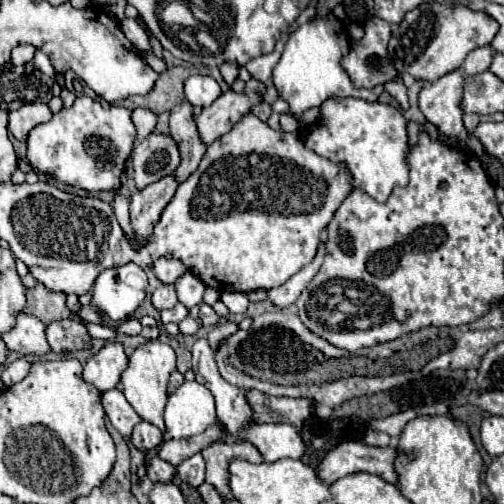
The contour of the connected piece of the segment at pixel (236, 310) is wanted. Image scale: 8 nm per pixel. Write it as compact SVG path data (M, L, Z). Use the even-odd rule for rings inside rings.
M223 292L221 302L233 312L233 314L245 314L249 306L249 298L243 292Z

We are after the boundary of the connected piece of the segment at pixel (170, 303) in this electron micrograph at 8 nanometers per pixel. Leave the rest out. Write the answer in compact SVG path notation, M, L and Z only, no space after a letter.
M161 284L153 296L151 296L151 302L157 310L167 310L167 308L173 308L179 300L177 300L177 290L173 284Z

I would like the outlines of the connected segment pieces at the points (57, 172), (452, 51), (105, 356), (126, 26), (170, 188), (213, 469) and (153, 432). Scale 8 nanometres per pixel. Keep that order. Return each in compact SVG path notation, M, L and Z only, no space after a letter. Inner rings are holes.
M77 94L71 108L63 108L49 122L35 126L27 138L27 160L37 172L53 176L57 182L87 192L109 192L121 186L127 160L135 144L131 110L117 104L101 104L85 94Z
M423 2L407 14L407 18L393 30L389 40L389 56L401 74L411 74L417 80L435 82L447 72L459 70L465 56L481 46L489 46L497 34L499 24L481 10L465 6L445 8L439 2Z
M119 342L105 344L83 366L83 380L93 384L99 392L115 388L121 380L121 372L127 368L127 354Z
M123 20L123 22L121 22L121 30L125 32L125 36L131 40L131 44L133 44L139 52L151 52L149 36L147 36L145 28L143 28L137 20Z
M171 176L171 178L159 180L157 184L151 184L145 190L139 190L131 196L131 202L129 202L131 228L139 242L145 242L153 234L153 228L159 222L163 208L171 202L177 186L179 184Z
M215 442L207 446L203 452L205 464L207 464L207 482L219 492L223 500L233 500L233 494L229 490L229 464L235 458L249 460L253 464L261 464L263 456L251 442Z
M143 420L135 426L131 442L141 450L141 452L151 452L153 448L159 448L163 444L163 432L157 426L151 426L151 422Z

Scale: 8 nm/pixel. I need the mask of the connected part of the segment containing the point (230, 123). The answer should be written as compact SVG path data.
M251 78L245 84L243 92L227 90L211 106L203 108L201 116L197 116L197 126L203 142L211 144L219 140L223 134L227 134L243 116L253 112L253 108L263 102L265 90L265 82Z

